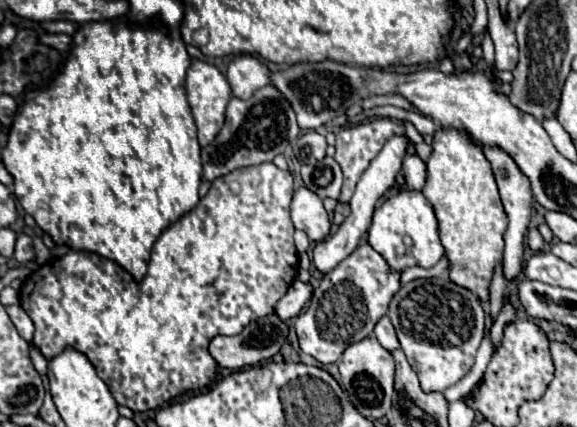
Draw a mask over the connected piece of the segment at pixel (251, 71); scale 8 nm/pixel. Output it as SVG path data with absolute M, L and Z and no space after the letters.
M240 54L228 64L226 80L236 98L250 98L258 88L270 82L268 66L250 54Z

